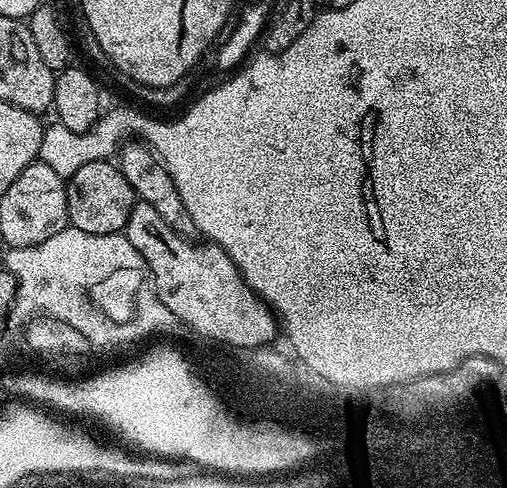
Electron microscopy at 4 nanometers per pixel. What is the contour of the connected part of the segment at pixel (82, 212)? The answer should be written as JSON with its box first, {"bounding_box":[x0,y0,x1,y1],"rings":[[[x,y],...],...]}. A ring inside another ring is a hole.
{"bounding_box":[66,159,137,234],"rings":[[[110,159],[85,162],[85,166],[66,181],[66,187],[70,227],[85,230],[85,234],[113,234],[126,229],[137,197],[118,163]]]}

